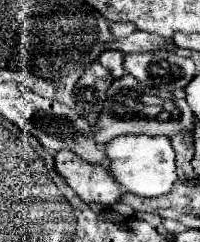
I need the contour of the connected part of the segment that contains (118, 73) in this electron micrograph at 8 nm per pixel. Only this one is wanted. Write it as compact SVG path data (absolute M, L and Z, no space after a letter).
M104 51L104 55L98 57L98 61L110 71L110 75L114 79L120 79L124 75L124 65L122 65L122 59L124 55L120 51Z

